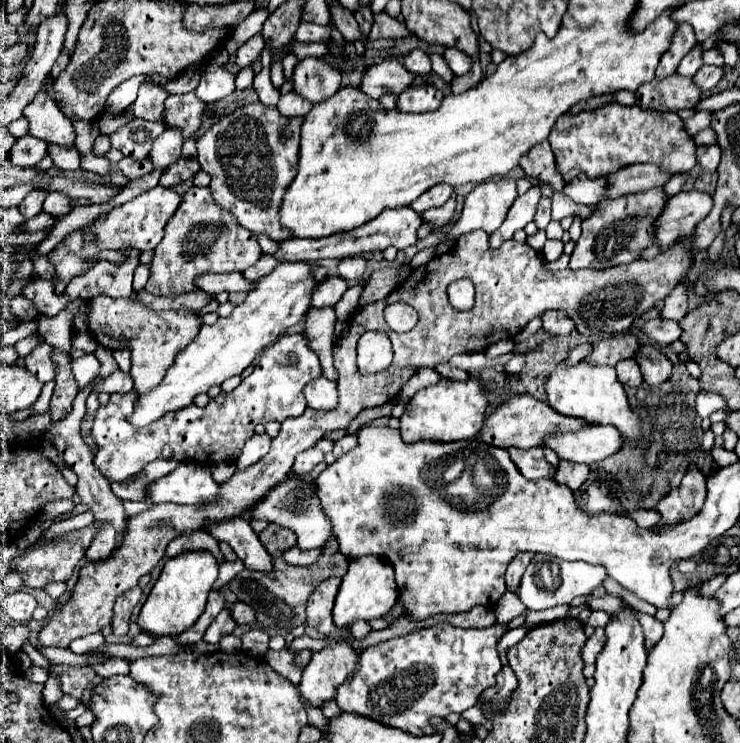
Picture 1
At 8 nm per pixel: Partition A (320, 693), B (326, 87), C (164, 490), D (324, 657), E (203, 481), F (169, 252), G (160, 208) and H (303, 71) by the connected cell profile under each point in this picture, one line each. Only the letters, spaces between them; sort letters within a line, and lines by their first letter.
A D
B H
C E
F
G

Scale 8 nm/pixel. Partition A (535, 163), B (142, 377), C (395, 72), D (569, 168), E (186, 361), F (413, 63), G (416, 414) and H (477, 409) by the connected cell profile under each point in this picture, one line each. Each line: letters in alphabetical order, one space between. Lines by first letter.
A
B
C
D
E
F
G H

